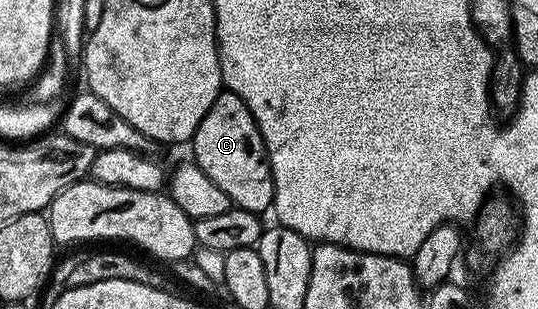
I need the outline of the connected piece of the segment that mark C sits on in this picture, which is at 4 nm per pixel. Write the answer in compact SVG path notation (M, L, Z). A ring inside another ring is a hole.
M224 89L213 100L209 112L205 112L205 120L197 124L195 137L189 143L195 149L193 161L196 166L229 196L229 200L238 209L248 210L262 215L263 210L270 211L275 200L275 185L271 160L267 156L267 145L263 142L261 132L253 120L253 112L232 90Z

